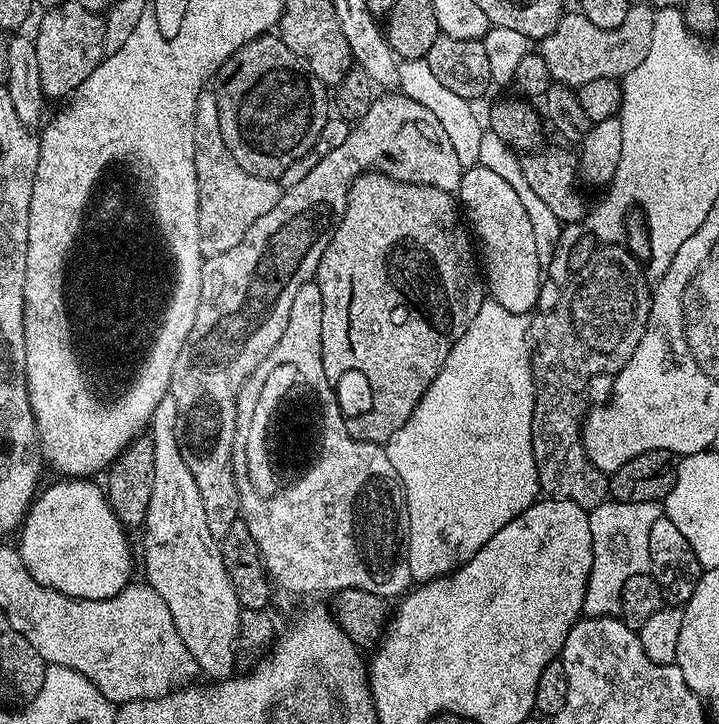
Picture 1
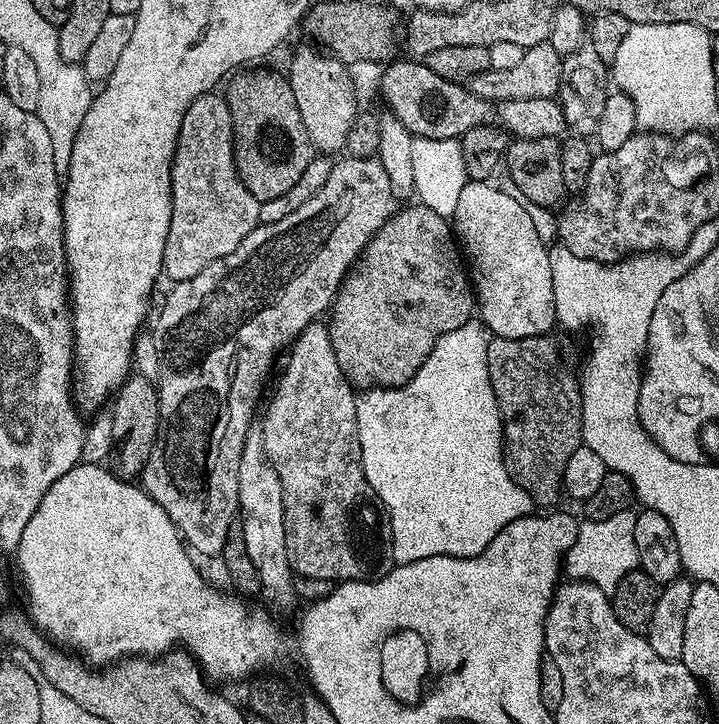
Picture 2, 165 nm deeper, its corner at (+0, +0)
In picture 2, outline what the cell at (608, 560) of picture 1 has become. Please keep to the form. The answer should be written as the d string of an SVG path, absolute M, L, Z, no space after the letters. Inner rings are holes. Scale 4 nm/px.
M628 508L610 518L581 521L576 543L564 556L565 573L578 582L590 583L606 593L617 588L618 582L638 566L637 546L634 545L635 513Z

